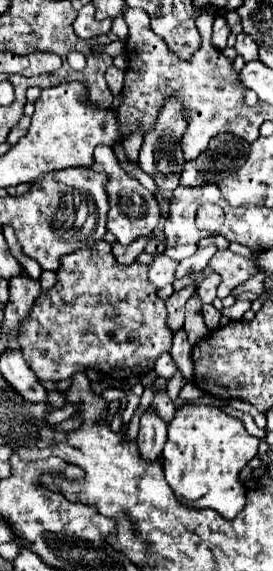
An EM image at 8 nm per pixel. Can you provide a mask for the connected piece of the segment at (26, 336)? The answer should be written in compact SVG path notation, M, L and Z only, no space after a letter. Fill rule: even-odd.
M98 240L94 246L62 256L62 268L58 268L56 276L54 288L36 298L30 314L22 320L22 326L18 326L18 342L24 360L38 380L60 382L86 368L94 368L114 378L142 376L154 368L162 352L170 350L172 332L166 328L166 304L158 298L158 288L150 284L146 264L134 262L130 266L120 266L112 256L112 246L106 240Z

